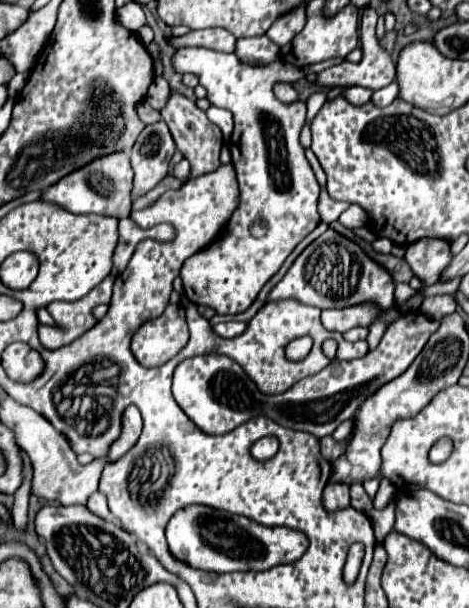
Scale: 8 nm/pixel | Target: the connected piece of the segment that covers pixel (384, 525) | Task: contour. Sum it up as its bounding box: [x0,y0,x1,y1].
[371,503,395,541]

